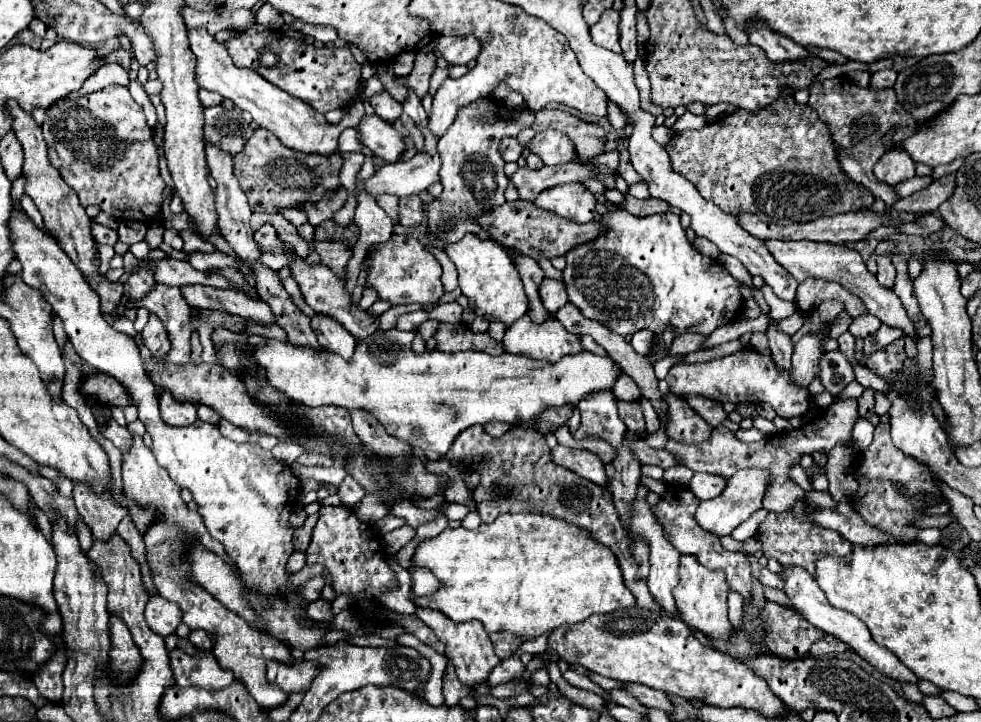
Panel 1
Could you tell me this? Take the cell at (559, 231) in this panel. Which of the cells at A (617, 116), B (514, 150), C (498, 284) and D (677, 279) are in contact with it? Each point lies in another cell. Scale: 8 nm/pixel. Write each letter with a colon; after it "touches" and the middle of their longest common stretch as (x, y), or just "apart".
A: apart
B: apart
C: touches (497, 242)
D: touches (590, 240)

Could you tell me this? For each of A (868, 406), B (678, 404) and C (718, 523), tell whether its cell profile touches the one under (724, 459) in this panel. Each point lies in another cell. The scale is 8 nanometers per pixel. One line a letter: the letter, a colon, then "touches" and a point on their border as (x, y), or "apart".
A: touches (857, 407)
B: touches (691, 443)
C: touches (760, 469)

